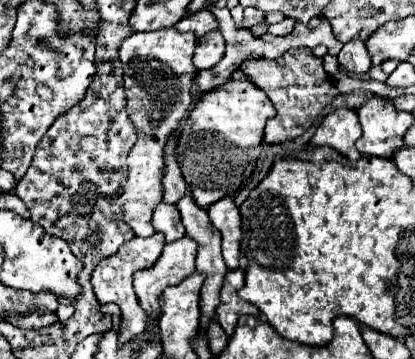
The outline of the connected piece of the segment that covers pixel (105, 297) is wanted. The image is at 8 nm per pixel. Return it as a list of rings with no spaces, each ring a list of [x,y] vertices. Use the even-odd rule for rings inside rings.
[[[154,232],[150,238],[136,238],[134,236],[132,240],[122,244],[122,248],[114,256],[104,258],[92,272],[92,286],[94,286],[94,294],[96,294],[98,302],[100,304],[114,302],[122,310],[122,338],[120,340],[134,338],[136,334],[142,334],[146,330],[146,312],[142,312],[142,308],[138,304],[138,298],[134,294],[132,274],[136,270],[154,266],[154,262],[162,254],[162,248],[164,248],[164,236],[158,234],[158,232]]]

